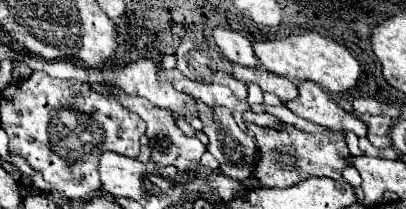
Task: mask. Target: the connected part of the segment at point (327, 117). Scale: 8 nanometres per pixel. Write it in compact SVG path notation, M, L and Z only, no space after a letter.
M301 82L299 98L287 102L287 108L305 120L327 126L335 132L349 130L357 136L367 136L367 124L359 120L355 114L345 112L325 90L321 90L313 82Z

